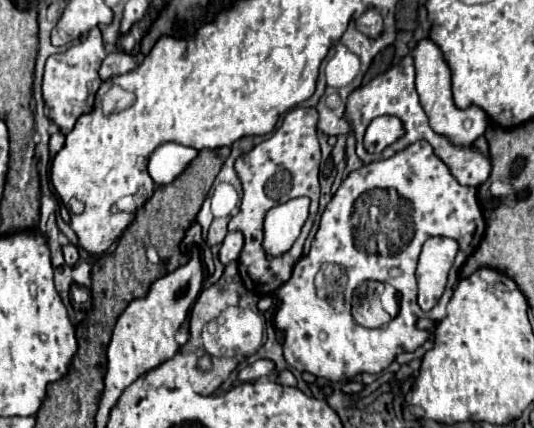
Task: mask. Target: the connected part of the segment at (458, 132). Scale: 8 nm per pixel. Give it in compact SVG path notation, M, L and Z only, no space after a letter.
M422 39L416 49L414 49L414 63L416 63L416 89L420 95L420 103L428 115L430 127L446 135L452 145L456 147L468 147L472 145L488 127L488 117L482 109L478 107L468 107L468 109L458 109L452 101L452 87L450 87L450 69L442 57L442 51L430 41Z

